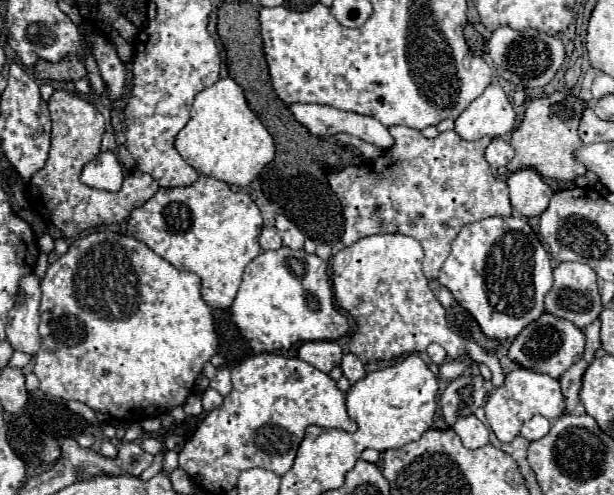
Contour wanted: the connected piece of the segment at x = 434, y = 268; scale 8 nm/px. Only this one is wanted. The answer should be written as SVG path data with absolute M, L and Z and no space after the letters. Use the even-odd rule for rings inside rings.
M391 126L389 132L395 138L395 146L387 150L385 156L377 158L367 166L349 166L341 172L329 174L331 190L339 198L345 218L345 232L341 240L345 246L351 246L357 240L373 234L397 232L413 236L421 242L425 250L423 274L427 278L437 278L443 262L451 252L451 242L461 230L461 226L489 216L511 216L509 190L503 180L493 178L485 160L485 148L491 142L491 138L467 142L455 130L441 132L437 138L425 138L419 130L407 126Z

